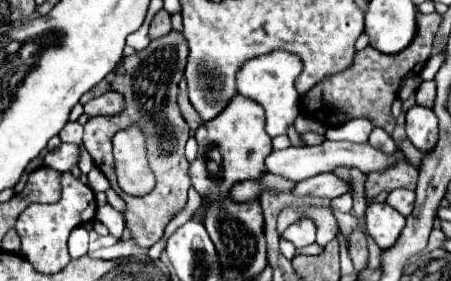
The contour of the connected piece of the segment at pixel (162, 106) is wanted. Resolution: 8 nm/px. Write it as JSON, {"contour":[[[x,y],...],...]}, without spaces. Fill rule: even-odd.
{"contour":[[[170,32],[164,38],[152,40],[148,48],[122,58],[116,70],[110,72],[98,84],[100,90],[92,88],[80,98],[80,104],[86,104],[88,100],[98,98],[106,90],[114,90],[114,92],[120,92],[126,100],[124,112],[114,114],[114,116],[96,116],[88,120],[88,124],[84,126],[83,145],[93,158],[95,165],[110,180],[112,190],[126,202],[126,210],[124,210],[126,228],[130,230],[132,240],[142,248],[150,248],[162,238],[166,224],[186,206],[186,200],[188,200],[190,180],[188,180],[188,160],[184,156],[184,146],[186,146],[186,140],[190,138],[190,128],[184,122],[178,102],[176,102],[178,82],[184,76],[186,56],[188,56],[188,46],[186,46],[184,36],[180,32]],[[134,124],[146,136],[148,164],[156,176],[154,190],[142,198],[132,198],[122,192],[122,188],[116,182],[114,156],[112,156],[114,134]]]}

